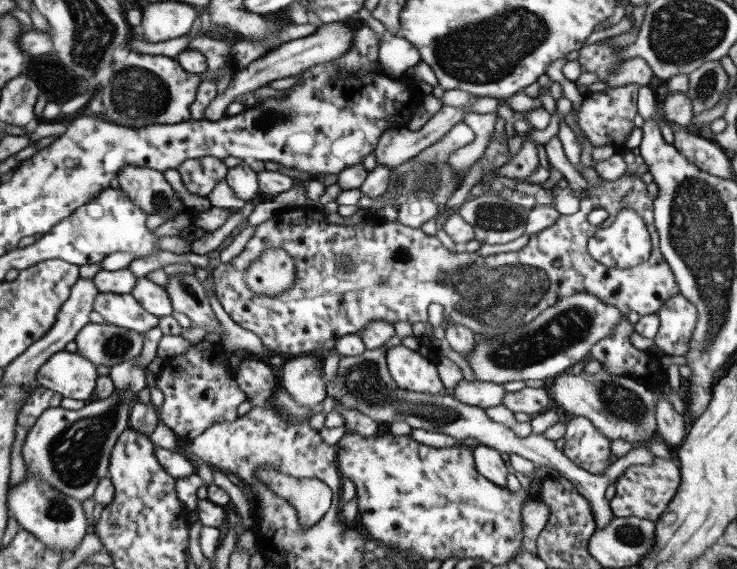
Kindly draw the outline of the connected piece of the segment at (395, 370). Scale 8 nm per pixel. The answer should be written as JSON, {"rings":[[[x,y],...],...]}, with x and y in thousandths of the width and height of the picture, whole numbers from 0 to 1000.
{"rings":[[[545,605],[526,613],[522,627],[529,661],[541,682],[581,692],[602,691],[602,675],[588,631]]]}

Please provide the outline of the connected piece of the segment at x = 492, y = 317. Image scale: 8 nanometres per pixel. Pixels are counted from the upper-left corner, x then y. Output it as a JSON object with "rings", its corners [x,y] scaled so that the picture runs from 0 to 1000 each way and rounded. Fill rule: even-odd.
{"rings":[[[851,299],[841,313],[837,313],[836,316],[821,316],[820,325],[815,329],[801,329],[798,332],[798,343],[795,343],[795,346],[787,348],[786,367],[782,376],[760,378],[760,381],[757,381],[757,388],[754,388],[752,395],[729,408],[726,413],[720,413],[718,427],[714,431],[714,434],[706,438],[706,441],[668,446],[664,450],[653,450],[646,441],[635,443],[627,436],[619,443],[611,443],[608,436],[600,431],[592,413],[583,415],[575,409],[571,401],[548,397],[548,394],[543,394],[540,388],[521,388],[517,381],[505,374],[501,374],[499,383],[494,383],[494,390],[464,397],[464,394],[448,394],[448,390],[444,390],[442,380],[440,380],[440,374],[434,366],[425,366],[422,362],[415,366],[393,366],[387,369],[385,374],[369,378],[369,381],[361,387],[361,390],[355,390],[355,394],[350,395],[350,399],[347,399],[347,408],[336,424],[336,427],[334,427],[334,432],[326,446],[323,446],[322,452],[318,452],[315,459],[307,464],[297,464],[288,476],[289,499],[292,499],[292,518],[296,522],[303,543],[309,550],[309,555],[312,555],[312,559],[315,559],[320,569],[328,573],[328,576],[349,587],[350,594],[354,594],[355,605],[361,612],[374,619],[376,622],[380,619],[388,619],[388,622],[400,622],[403,626],[408,626],[410,622],[421,622],[425,617],[431,615],[431,612],[436,612],[440,601],[445,601],[445,598],[450,598],[450,594],[459,596],[472,587],[488,589],[490,583],[494,583],[495,575],[501,573],[506,562],[522,562],[529,569],[537,569],[537,566],[556,566],[559,571],[564,566],[579,568],[581,538],[583,538],[586,531],[600,536],[600,569],[602,573],[613,568],[628,569],[632,576],[642,580],[645,587],[655,587],[655,591],[680,591],[681,587],[692,583],[696,576],[706,576],[708,571],[722,566],[734,548],[738,548],[738,545],[746,541],[750,534],[754,534],[756,527],[768,524],[769,520],[776,520],[780,517],[780,513],[801,513],[806,520],[810,520],[820,534],[829,534],[830,538],[834,538],[844,552],[851,555],[867,557],[878,552],[887,552],[896,545],[897,534],[901,534],[901,531],[904,531],[908,524],[912,524],[912,520],[917,520],[921,515],[921,506],[917,499],[912,473],[901,457],[900,446],[894,438],[894,411],[890,411],[890,399],[887,392],[886,350],[879,344],[878,327],[879,323],[874,322],[871,315],[868,315],[868,308],[859,306],[859,302],[853,302],[853,299]],[[809,366],[820,366],[820,369],[822,369],[825,374],[825,383],[822,383],[822,388],[814,397],[802,397],[798,392],[796,383],[801,373],[803,373],[803,369],[809,369]],[[848,366],[856,366],[860,373],[866,373],[866,378],[868,378],[868,383],[871,383],[871,388],[874,388],[877,394],[879,408],[882,408],[882,415],[885,415],[883,448],[879,452],[879,457],[858,471],[825,471],[824,467],[809,460],[801,450],[801,445],[796,441],[796,425],[801,422],[801,418],[803,418],[803,413],[807,408],[811,408],[811,404],[815,401],[822,401],[826,395],[830,395],[830,390],[836,388],[836,378],[839,378],[839,373],[847,369]],[[365,436],[384,436],[398,453],[398,464],[400,464],[400,469],[403,471],[398,503],[385,508],[381,515],[368,522],[364,518],[349,518],[334,499],[332,494],[332,478],[336,475],[338,462],[349,457],[349,453],[355,450],[357,443]]]}

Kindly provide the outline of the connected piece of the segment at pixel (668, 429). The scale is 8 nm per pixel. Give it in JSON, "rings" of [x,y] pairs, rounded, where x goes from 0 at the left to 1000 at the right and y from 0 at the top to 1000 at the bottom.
{"rings":[[[891,701],[890,742],[893,742],[893,770],[904,782],[923,786],[931,764],[931,735],[916,724],[912,710]]]}

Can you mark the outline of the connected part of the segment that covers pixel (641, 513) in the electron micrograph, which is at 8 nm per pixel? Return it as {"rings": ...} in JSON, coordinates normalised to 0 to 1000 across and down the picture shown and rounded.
{"rings":[[[887,803],[885,817],[858,817],[834,845],[836,868],[826,882],[829,898],[836,909],[862,907],[890,917],[917,872],[923,847],[923,822],[912,805]]]}

